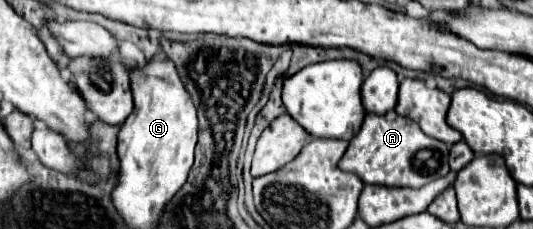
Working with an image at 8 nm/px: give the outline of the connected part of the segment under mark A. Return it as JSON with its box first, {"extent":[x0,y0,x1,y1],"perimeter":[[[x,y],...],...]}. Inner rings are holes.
{"extent":[340,110,450,188],"perimeter":[[[394,110],[386,114],[370,112],[360,132],[350,140],[350,146],[340,160],[340,168],[346,172],[356,172],[364,184],[420,188],[450,172],[448,154],[448,146],[426,136],[414,120],[400,116]],[[422,152],[426,152],[426,156]]]}

